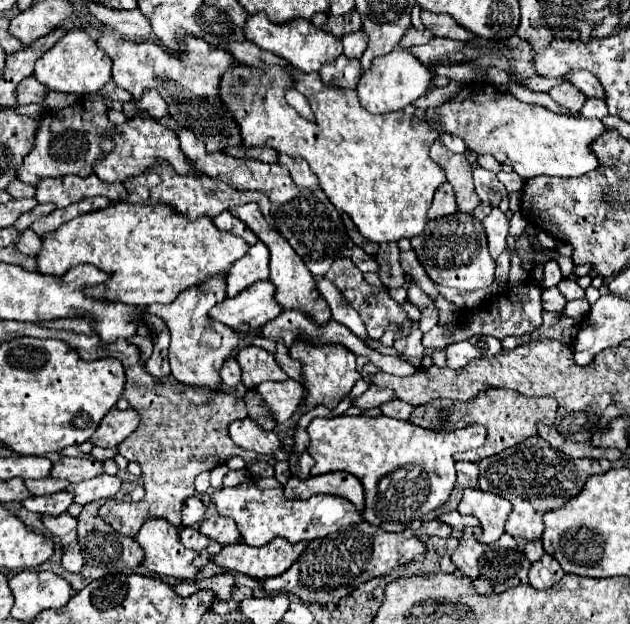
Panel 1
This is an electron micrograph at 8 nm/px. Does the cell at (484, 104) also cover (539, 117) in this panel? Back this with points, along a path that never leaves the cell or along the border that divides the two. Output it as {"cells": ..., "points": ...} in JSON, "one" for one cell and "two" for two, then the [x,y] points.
{"cells":"one","points":[[512,114]]}

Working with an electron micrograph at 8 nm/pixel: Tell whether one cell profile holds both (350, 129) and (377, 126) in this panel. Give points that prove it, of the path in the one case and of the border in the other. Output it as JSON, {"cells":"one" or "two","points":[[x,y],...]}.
{"cells":"one","points":[[364,129]]}

